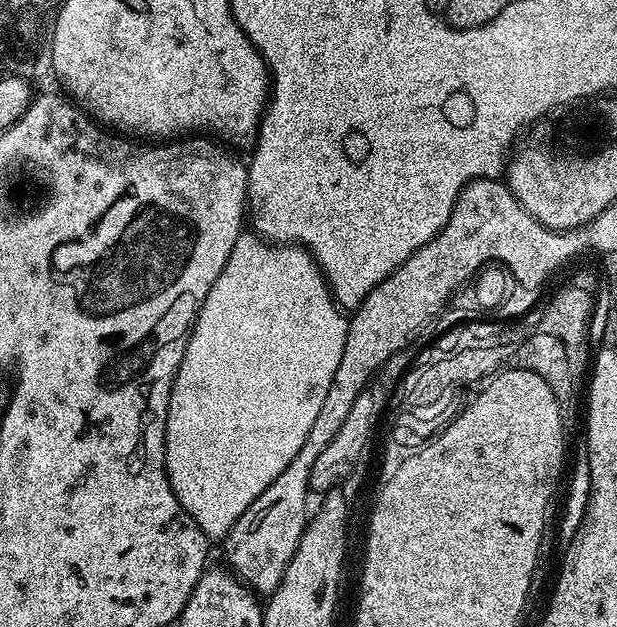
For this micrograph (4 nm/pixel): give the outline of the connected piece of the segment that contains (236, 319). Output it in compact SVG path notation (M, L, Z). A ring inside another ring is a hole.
M251 231L240 233L221 275L217 275L217 283L213 283L213 287L207 292L207 298L199 306L199 314L195 316L195 326L191 328L191 338L187 340L181 367L173 379L165 423L165 459L171 490L173 495L177 495L181 507L185 507L185 511L199 524L208 539L226 538L233 523L237 523L237 519L241 519L241 515L269 487L269 483L273 483L281 475L281 471L285 471L285 467L293 463L293 455L301 451L301 443L305 443L305 438L309 436L309 431L321 412L321 402L329 392L329 383L333 383L333 375L337 375L341 354L345 351L348 324L344 310L335 303L322 269L315 264L314 257L306 249L286 243L272 243Z

